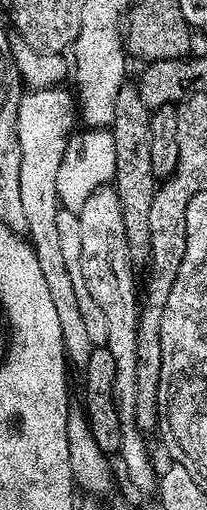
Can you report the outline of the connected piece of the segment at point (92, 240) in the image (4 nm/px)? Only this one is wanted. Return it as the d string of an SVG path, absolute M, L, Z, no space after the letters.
M102 187L95 190L90 198L83 203L83 207L76 212L79 219L79 228L83 239L81 248L81 262L83 263L83 279L87 279L87 291L91 291L91 299L99 303L103 315L107 319L107 343L104 348L111 351L115 359L115 387L113 388L113 402L117 405L117 414L121 424L121 447L119 458L129 481L141 493L156 494L159 480L158 470L153 470L153 463L149 459L149 451L145 447L146 434L137 428L135 423L135 367L136 367L136 327L139 308L139 285L133 282L135 266L129 254L127 243L127 230L123 227L123 207L119 203L119 195L116 188Z

